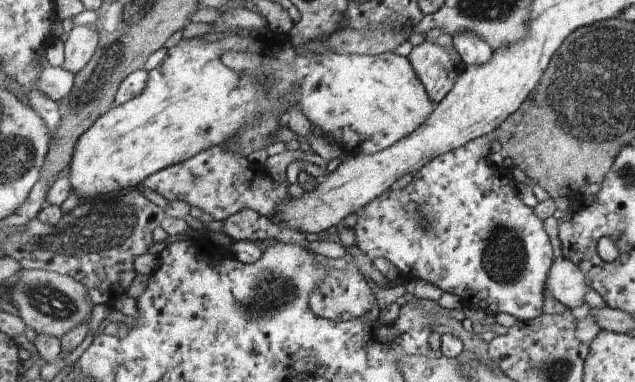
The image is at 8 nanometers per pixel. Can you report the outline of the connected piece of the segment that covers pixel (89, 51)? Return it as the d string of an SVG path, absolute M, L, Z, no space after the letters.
M90 26L74 27L65 42L65 62L63 68L79 74L92 61L99 50L100 34Z

